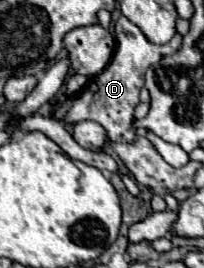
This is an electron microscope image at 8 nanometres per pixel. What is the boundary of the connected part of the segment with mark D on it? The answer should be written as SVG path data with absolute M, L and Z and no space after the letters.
M119 17L115 23L115 55L111 57L109 65L95 75L93 79L89 79L89 83L83 87L81 95L71 97L71 109L65 113L65 117L61 119L63 125L77 125L81 121L97 121L99 125L105 127L105 131L109 133L109 141L113 143L135 143L135 107L139 103L139 91L145 83L145 71L161 61L167 55L173 55L179 51L181 47L181 35L177 33L169 43L165 45L155 45L151 43L143 31L131 23L127 17Z

